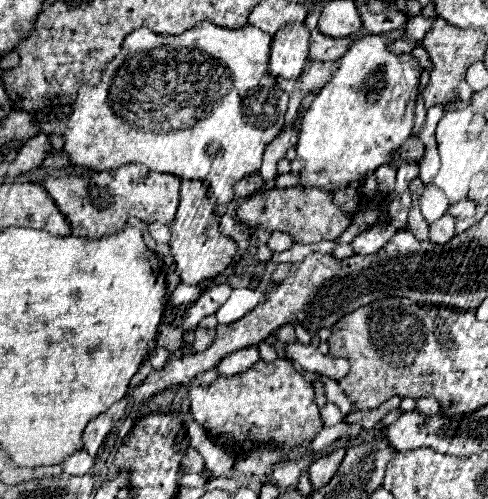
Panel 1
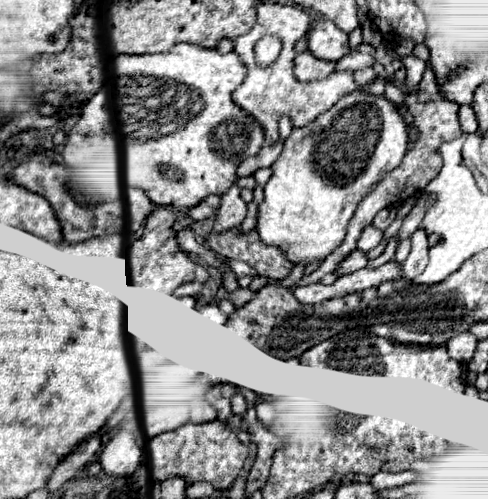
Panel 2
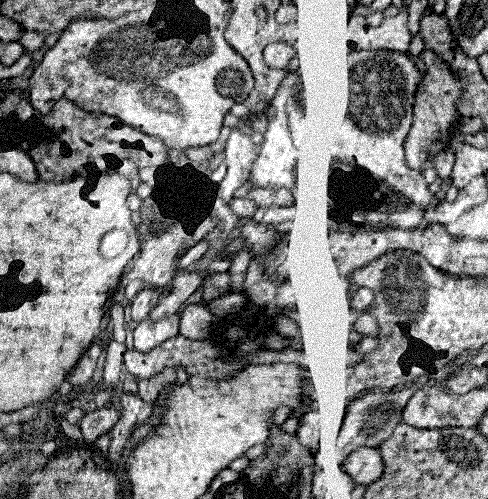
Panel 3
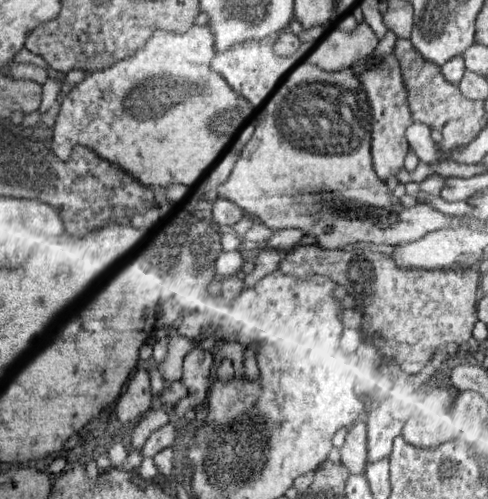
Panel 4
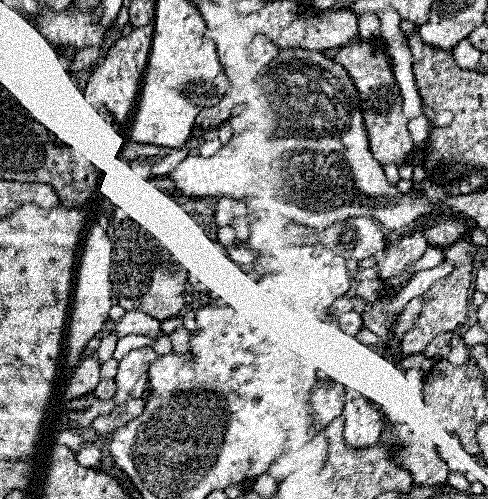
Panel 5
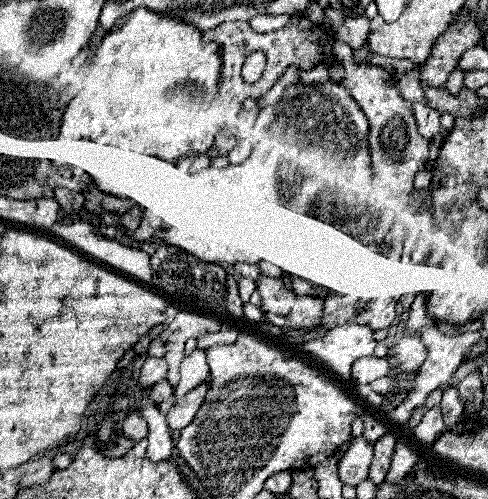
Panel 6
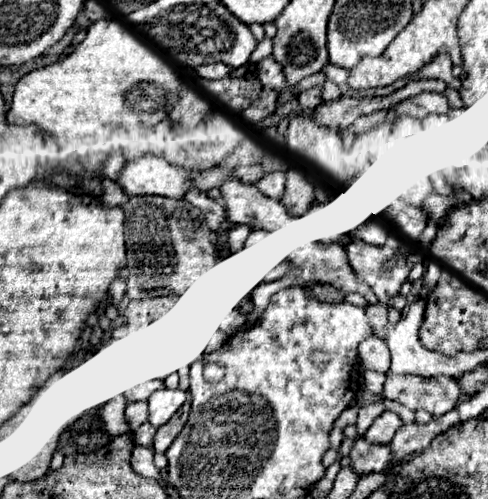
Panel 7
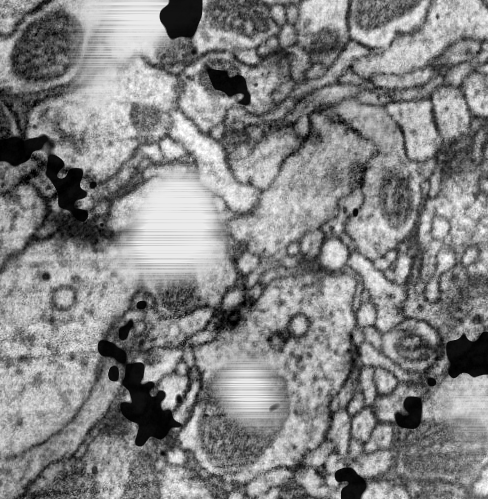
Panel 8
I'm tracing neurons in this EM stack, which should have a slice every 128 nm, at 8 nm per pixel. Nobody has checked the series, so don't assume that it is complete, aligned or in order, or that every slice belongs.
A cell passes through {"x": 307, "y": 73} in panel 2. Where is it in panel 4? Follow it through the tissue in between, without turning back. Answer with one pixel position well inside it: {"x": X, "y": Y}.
{"x": 289, "y": 45}

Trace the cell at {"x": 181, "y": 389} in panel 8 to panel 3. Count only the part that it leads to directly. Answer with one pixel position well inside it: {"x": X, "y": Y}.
{"x": 148, "y": 335}

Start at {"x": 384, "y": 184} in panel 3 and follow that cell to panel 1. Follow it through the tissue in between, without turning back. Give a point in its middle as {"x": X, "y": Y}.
{"x": 360, "y": 121}

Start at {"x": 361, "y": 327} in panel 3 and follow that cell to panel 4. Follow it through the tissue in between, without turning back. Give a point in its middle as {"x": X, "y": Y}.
{"x": 350, "y": 340}

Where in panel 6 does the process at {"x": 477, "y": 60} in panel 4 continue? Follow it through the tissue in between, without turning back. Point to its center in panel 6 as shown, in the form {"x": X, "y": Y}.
{"x": 480, "y": 59}

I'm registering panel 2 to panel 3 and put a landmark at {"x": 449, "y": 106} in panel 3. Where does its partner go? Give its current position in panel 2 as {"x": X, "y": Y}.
{"x": 421, "y": 160}

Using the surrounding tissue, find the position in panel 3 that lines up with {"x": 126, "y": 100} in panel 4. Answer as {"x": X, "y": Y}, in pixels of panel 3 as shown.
{"x": 112, "y": 56}

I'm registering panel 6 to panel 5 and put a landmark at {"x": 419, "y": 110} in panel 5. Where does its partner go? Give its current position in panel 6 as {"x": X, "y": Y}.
{"x": 431, "y": 133}

